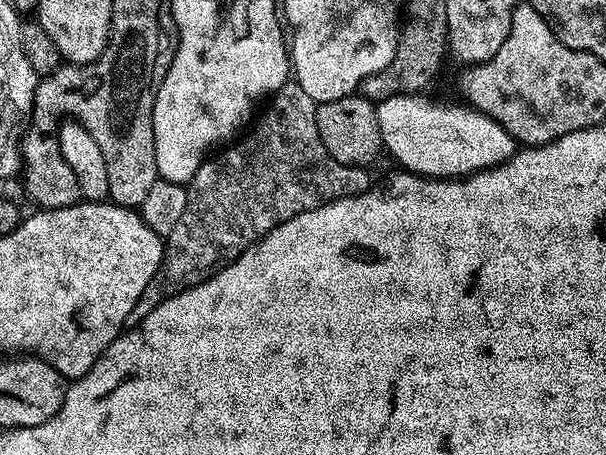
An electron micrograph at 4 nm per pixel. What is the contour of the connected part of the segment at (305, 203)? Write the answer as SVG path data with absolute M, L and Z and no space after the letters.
M295 82L285 83L279 91L273 93L268 104L269 109L262 116L260 113L256 117L255 123L240 139L221 150L226 152L218 151L206 158L189 181L187 210L183 210L183 218L175 222L175 230L171 230L171 234L164 241L165 256L161 259L161 269L151 278L139 302L135 302L131 314L127 314L126 329L137 328L139 322L143 322L143 318L151 314L151 310L155 310L155 306L185 288L193 288L203 283L220 268L228 266L232 260L238 260L256 240L262 240L276 224L287 222L301 212L318 208L332 200L357 196L371 187L371 180L365 173L368 171L364 167L344 164L331 158L327 146L323 146L323 138L319 138L318 103L311 98L311 94L307 94L307 90L303 90L303 86Z

